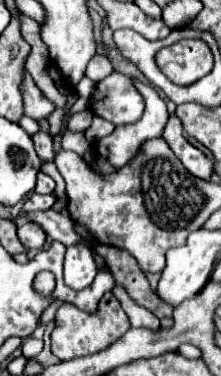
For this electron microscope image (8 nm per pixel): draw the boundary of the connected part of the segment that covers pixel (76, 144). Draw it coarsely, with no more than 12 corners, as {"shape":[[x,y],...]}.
{"shape":[[65,131],[63,149],[83,155],[89,149],[83,133]]}

